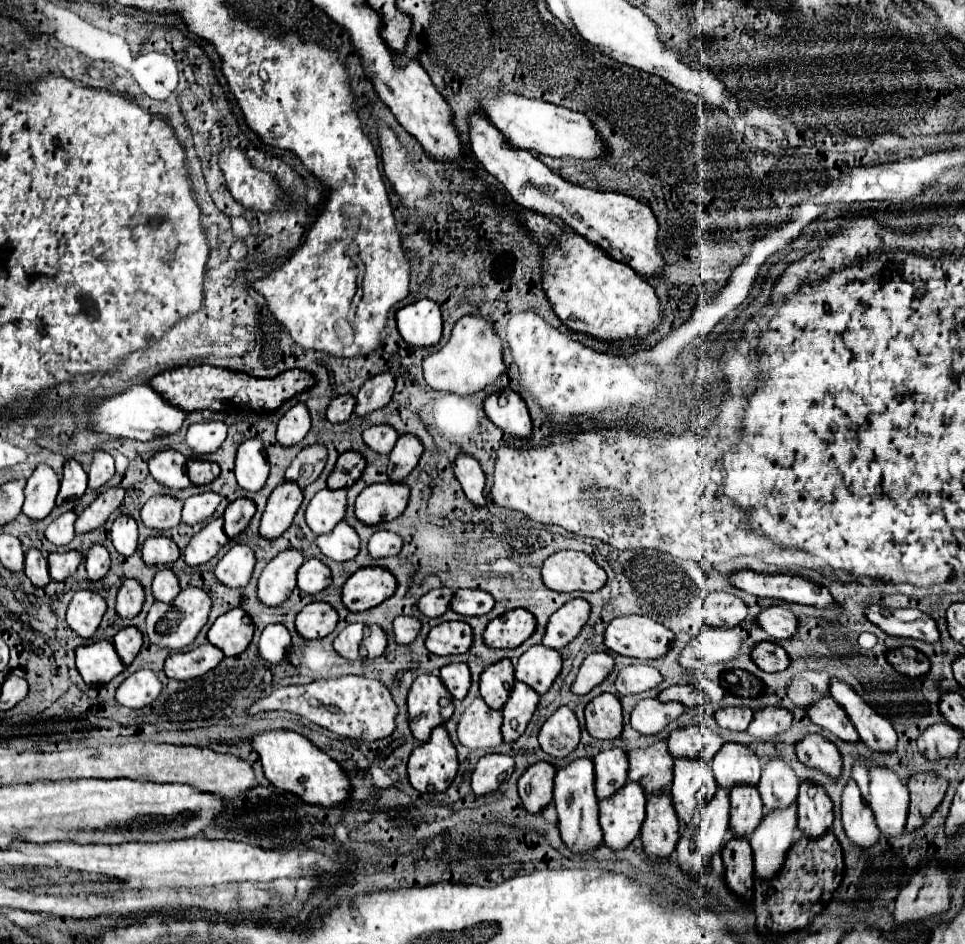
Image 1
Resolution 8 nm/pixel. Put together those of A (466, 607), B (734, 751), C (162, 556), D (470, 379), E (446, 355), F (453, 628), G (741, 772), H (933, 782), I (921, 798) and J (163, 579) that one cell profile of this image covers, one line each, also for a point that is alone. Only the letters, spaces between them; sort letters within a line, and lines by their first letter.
A
B G
C
D E
F
H I
J

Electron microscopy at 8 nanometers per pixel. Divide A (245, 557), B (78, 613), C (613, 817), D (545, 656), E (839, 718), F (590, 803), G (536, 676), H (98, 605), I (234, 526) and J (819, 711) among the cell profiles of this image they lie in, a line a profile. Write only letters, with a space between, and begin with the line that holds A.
A
B H
C
D G
E J
F
I

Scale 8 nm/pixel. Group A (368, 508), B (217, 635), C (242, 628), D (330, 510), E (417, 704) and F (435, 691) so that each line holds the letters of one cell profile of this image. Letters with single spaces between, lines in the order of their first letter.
A
B C
D
E F

